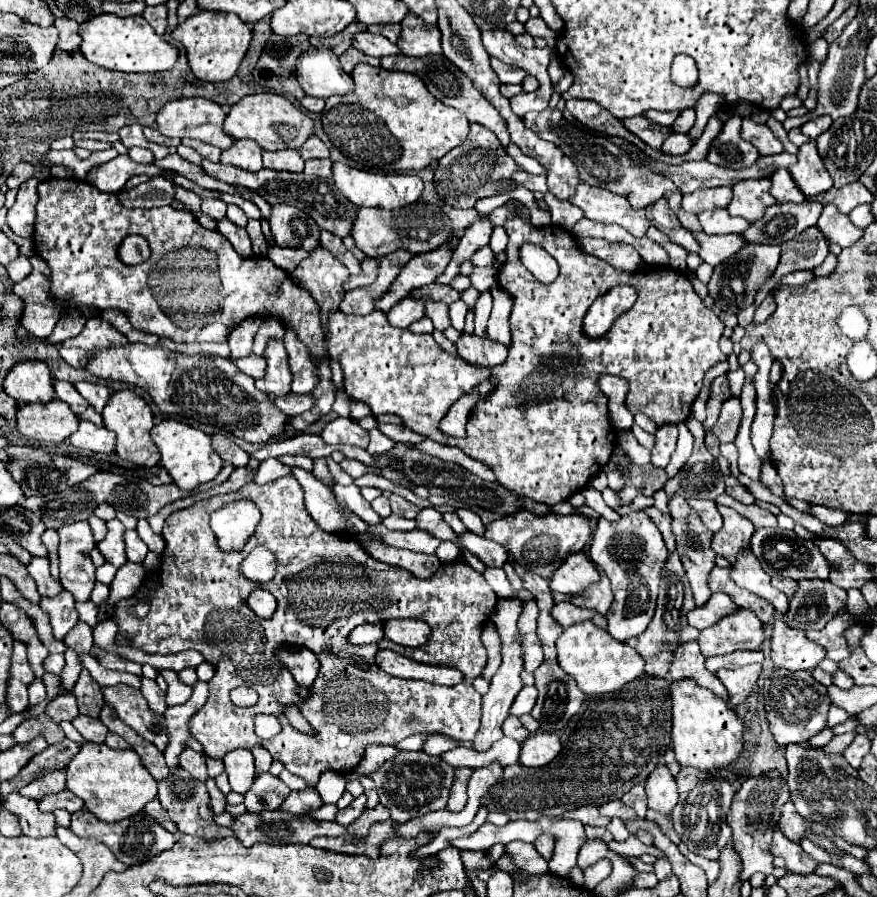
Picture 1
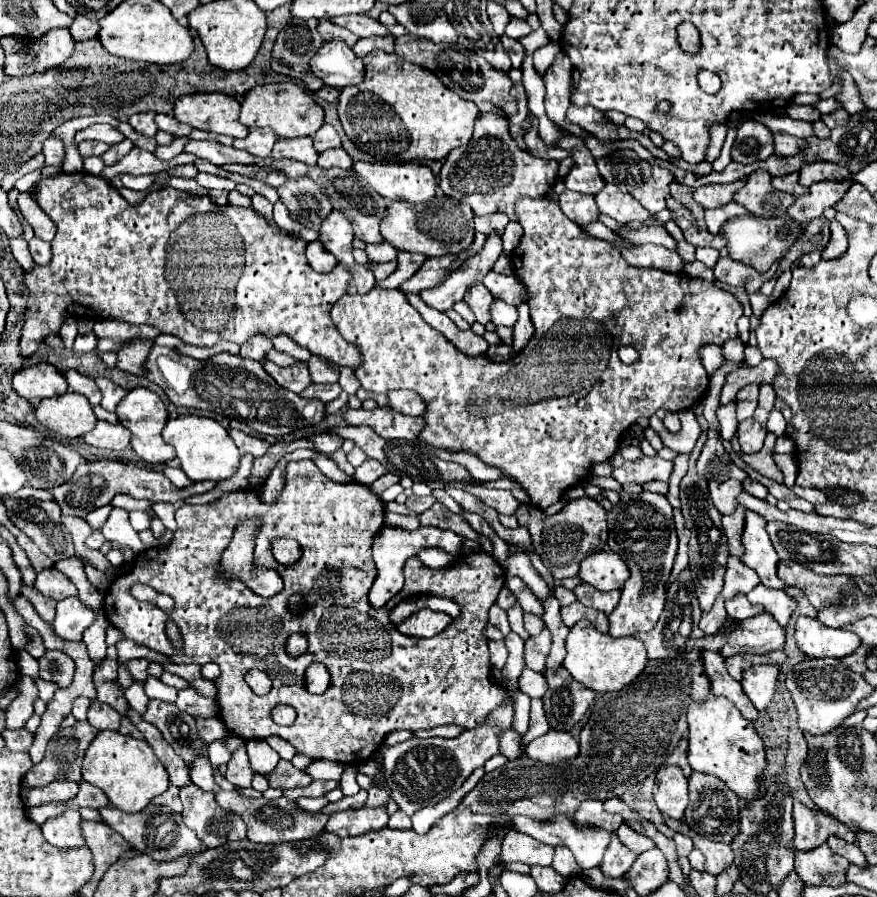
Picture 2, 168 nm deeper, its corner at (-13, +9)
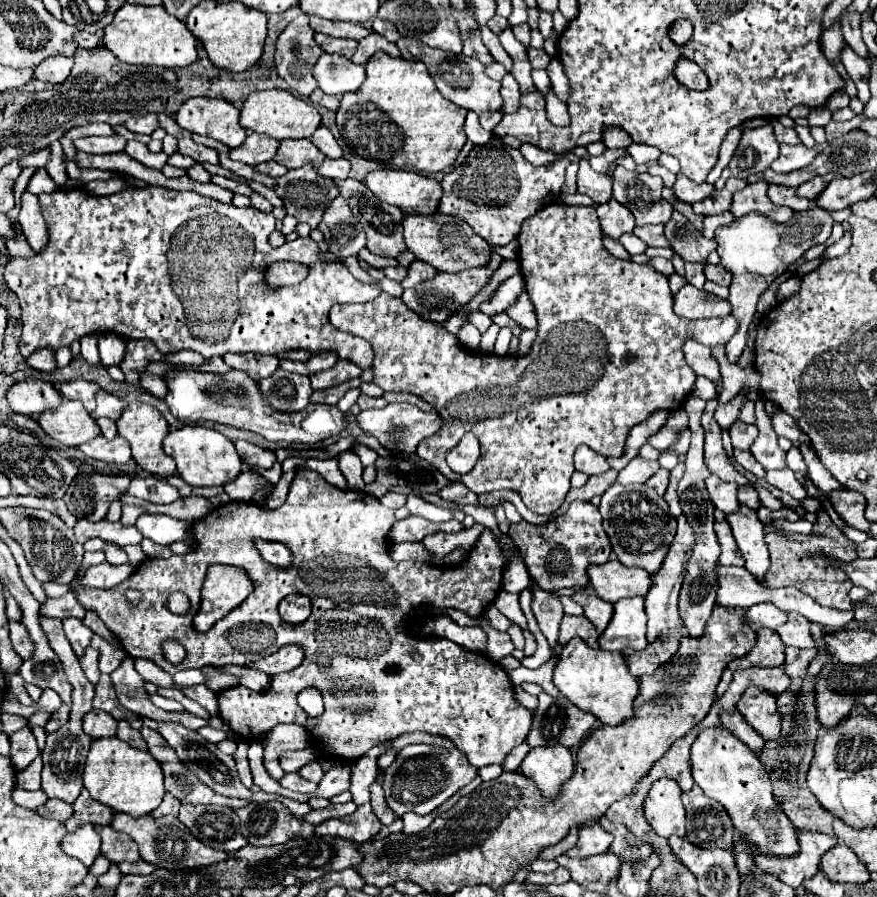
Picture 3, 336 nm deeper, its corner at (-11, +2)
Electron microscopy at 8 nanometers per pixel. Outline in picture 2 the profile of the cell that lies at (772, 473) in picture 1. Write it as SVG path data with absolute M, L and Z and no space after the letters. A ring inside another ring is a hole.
M733 444L733 450L741 456L741 460L743 460L745 464L749 464L749 466L751 466L753 470L757 470L759 474L763 474L763 476L767 476L767 478L771 478L771 480L775 480L775 482L783 482L783 472L781 472L779 466L775 464L771 450L763 448L763 450L759 450L759 452L755 452L755 454L743 454L743 452L739 450L739 444Z

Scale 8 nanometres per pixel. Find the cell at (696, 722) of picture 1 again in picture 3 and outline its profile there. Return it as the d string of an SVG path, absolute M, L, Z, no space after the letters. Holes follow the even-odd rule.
M723 727L701 731L691 747L691 767L695 783L707 793L707 797L725 807L741 839L753 843L753 847L763 855L793 857L799 853L797 829L777 807L765 767L761 765L759 757L745 747L745 743L733 737L733 733L727 733Z

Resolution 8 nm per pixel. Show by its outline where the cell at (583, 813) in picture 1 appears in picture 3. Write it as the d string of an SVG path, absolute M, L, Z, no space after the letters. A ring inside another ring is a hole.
M599 823L593 827L583 827L579 829L579 841L577 845L571 849L571 853L563 853L567 857L591 857L591 855L599 855L605 853L609 849L613 841L613 835L607 833Z

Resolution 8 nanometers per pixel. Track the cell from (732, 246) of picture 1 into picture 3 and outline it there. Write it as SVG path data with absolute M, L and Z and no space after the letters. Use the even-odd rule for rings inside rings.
M811 205L805 211L793 213L793 217L787 223L775 223L765 215L749 213L716 230L715 240L718 242L717 253L721 258L720 263L727 271L733 273L727 301L731 303L731 315L737 317L739 323L737 333L727 343L727 357L731 363L737 363L741 357L747 329L757 311L757 301L761 293L779 275L783 275L787 267L795 263L805 251L809 251L813 245L827 243L827 239L831 237L831 227L833 227L831 213L817 205Z

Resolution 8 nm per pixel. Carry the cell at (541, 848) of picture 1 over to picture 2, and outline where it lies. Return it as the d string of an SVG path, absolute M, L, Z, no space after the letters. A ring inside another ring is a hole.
M555 846L555 860L553 860L553 868L565 876L565 878L573 878L579 874L577 862L573 858L573 854L565 848L565 846Z

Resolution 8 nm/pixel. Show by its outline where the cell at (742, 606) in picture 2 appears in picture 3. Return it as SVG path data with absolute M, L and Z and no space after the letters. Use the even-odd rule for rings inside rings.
M759 603L759 605L745 609L745 617L753 631L759 631L761 627L775 631L779 625L783 625L787 621L787 615L769 603Z

